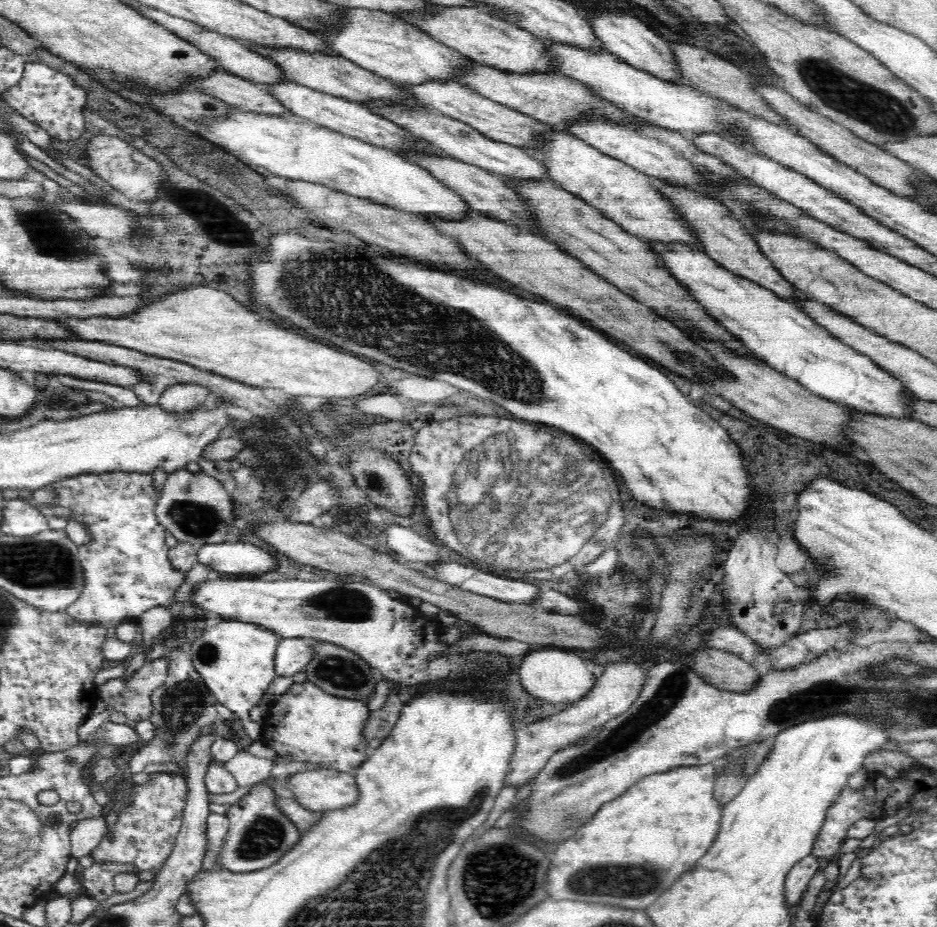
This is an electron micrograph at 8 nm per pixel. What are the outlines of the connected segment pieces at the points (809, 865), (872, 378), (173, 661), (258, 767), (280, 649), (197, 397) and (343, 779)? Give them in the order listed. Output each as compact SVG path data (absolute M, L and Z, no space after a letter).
M810 854L806 858L801 858L786 874L786 884L783 887L783 896L786 897L786 905L794 905L800 902L808 882L812 880L812 876L820 870L820 862L818 857Z
M650 244L657 251L665 269L685 286L689 294L734 338L741 339L751 354L756 354L769 367L794 378L811 393L828 401L840 402L858 412L874 413L874 416L916 418L913 402L917 397L913 392L889 372L876 366L869 356L860 354L832 336L794 303L722 268L703 249L686 245Z
M182 646L167 652L166 656L167 679L151 694L154 710L149 722L154 725L154 736L145 746L138 749L130 757L129 767L132 773L142 772L148 764L156 762L175 762L179 764L180 772L184 769L186 754L203 732L216 718L220 718L216 707L216 697L212 695L206 683L202 682L200 673L196 671L188 654L182 651Z
M238 751L238 754L224 765L235 776L238 786L251 786L270 777L274 764L287 761L284 756L276 755L270 760L256 757L248 751Z
M304 637L283 638L276 646L276 656L274 656L276 676L292 676L302 671L314 658L312 641L314 640L307 640Z
M200 383L174 384L162 392L158 405L168 411L194 410L202 406L208 394L211 394L208 387Z
M322 767L318 771L298 772L290 780L292 792L302 807L315 813L351 806L358 798L354 774Z

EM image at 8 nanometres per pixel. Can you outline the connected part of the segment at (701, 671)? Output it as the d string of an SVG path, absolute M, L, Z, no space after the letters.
M709 647L706 650L692 650L686 657L694 651L696 656L692 658L690 669L720 690L747 691L760 678L750 663L731 652Z

